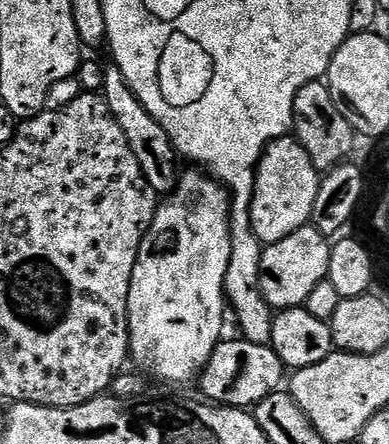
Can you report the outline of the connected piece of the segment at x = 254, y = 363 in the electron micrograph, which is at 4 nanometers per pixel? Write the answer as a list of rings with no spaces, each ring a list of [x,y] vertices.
[[[243,337],[236,339],[224,339],[215,345],[212,355],[209,357],[209,363],[205,366],[198,377],[198,384],[205,397],[205,400],[213,404],[227,405],[230,408],[250,409],[263,401],[268,394],[277,392],[281,388],[281,381],[285,380],[286,368],[273,348],[269,345],[254,344]]]

